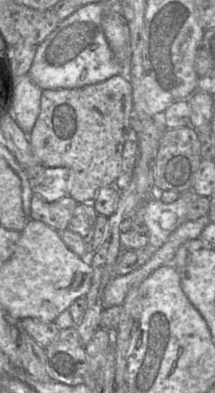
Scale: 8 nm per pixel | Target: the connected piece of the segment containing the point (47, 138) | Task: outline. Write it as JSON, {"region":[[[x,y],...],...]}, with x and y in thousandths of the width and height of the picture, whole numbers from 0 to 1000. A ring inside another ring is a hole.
{"region":[[[586,188],[353,226],[214,226],[130,356],[191,422],[321,430],[326,501],[433,519],[460,481],[526,473],[553,448],[614,293],[619,226]]]}

